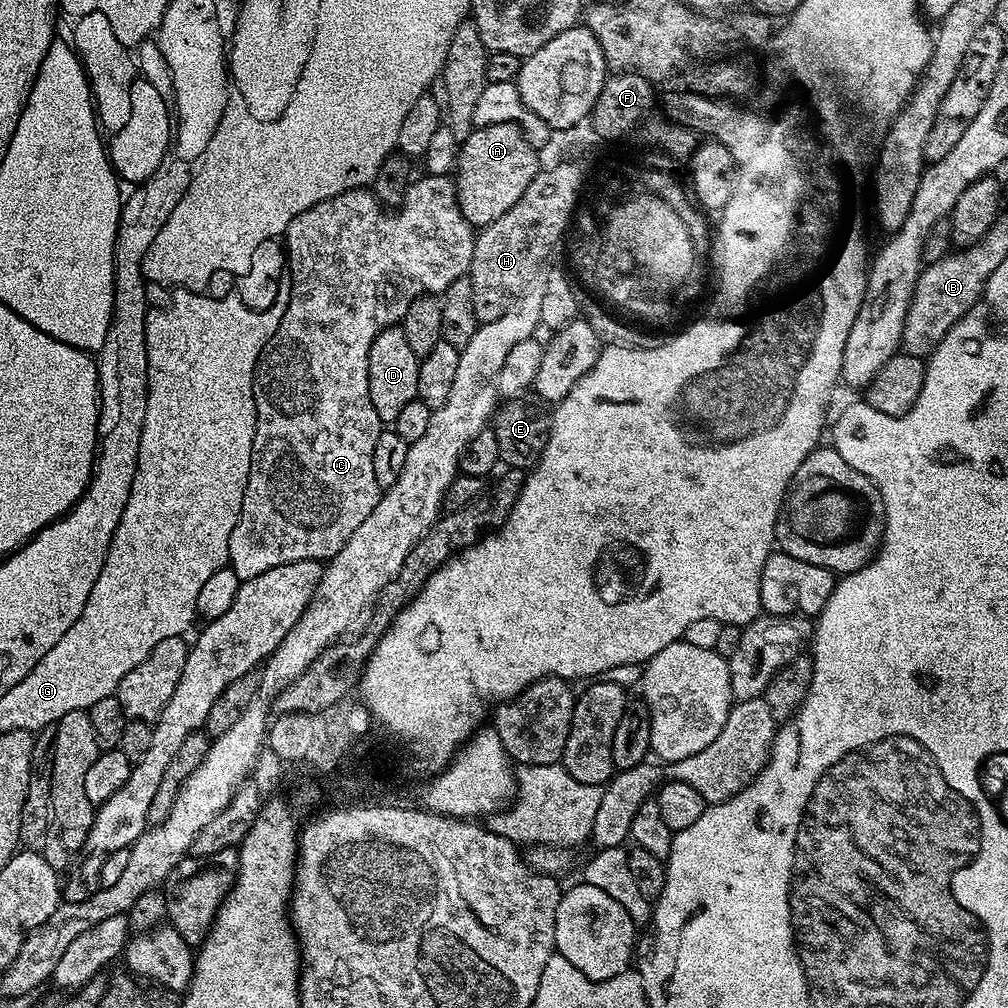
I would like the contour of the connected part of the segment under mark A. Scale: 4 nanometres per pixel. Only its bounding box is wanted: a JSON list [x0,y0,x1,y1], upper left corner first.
[453,123,540,228]

